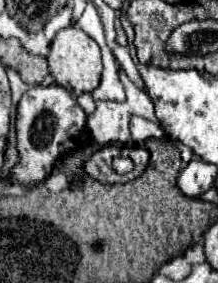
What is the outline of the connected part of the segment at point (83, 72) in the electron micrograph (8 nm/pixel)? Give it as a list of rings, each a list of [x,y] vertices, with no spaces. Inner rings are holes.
[[[75,25],[65,27],[65,29],[61,29],[55,35],[55,39],[51,43],[51,53],[49,53],[47,61],[49,61],[49,69],[51,69],[53,77],[55,77],[55,83],[61,85],[63,89],[71,91],[73,95],[91,93],[99,85],[99,81],[101,81],[103,65],[101,65],[99,45],[85,31],[81,31]]]

